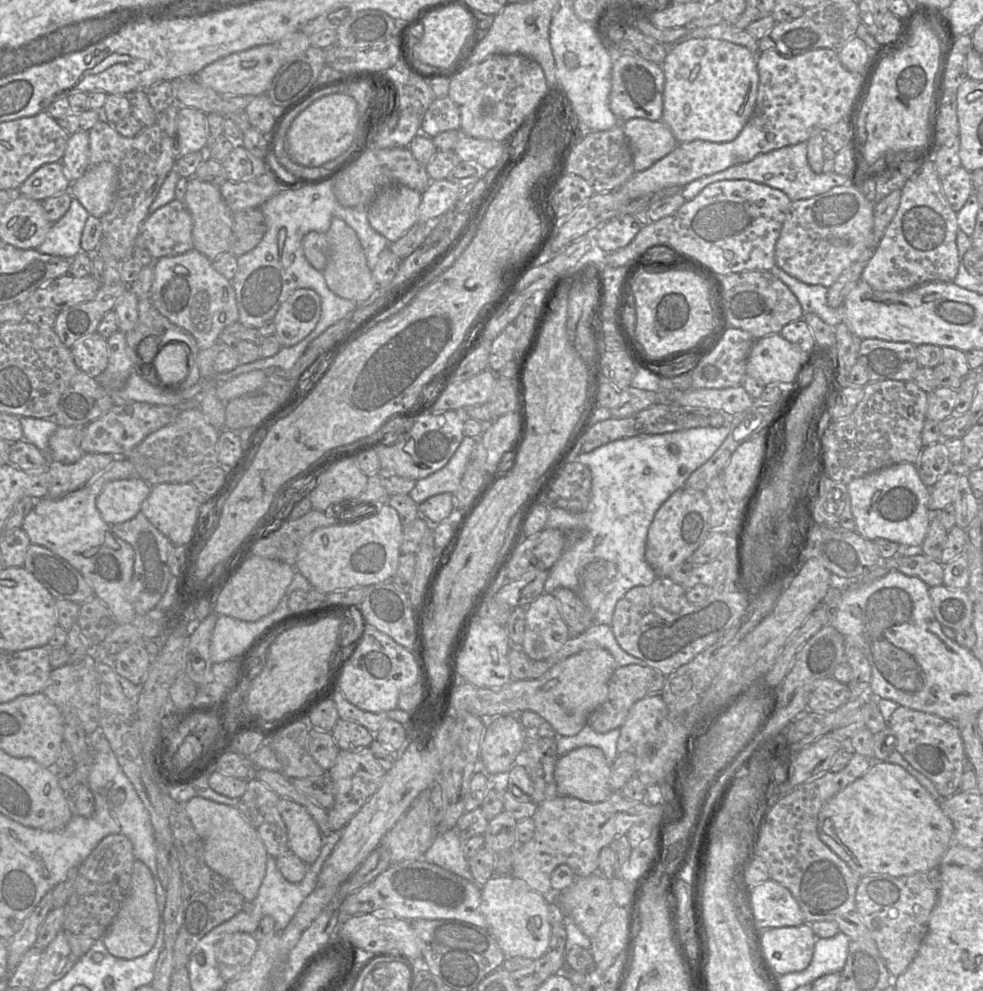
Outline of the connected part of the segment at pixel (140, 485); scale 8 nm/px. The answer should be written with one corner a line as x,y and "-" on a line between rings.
140,477
111,481
98,495
96,507
107,524
121,524
140,512
151,488
152,486

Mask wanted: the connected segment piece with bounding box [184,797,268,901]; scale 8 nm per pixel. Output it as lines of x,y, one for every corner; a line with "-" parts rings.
193,797
184,809
202,839
204,860
221,875
245,900
253,901
266,873
268,853
255,828
237,807
220,804
203,797

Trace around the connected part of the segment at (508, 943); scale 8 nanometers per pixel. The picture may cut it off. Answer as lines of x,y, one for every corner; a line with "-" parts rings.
493,875
481,886
480,912
487,928
507,958
541,958
547,951
552,925
548,919
550,896
534,891
511,875

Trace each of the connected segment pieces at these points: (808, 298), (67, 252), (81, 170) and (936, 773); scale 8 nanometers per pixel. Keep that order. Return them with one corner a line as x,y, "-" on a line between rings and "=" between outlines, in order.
777,265
770,271
795,294
803,308
804,314
814,313
833,328
843,321
844,306
842,304
839,307
832,308
828,305
827,287
804,283
792,277
=
72,198
68,211
52,224
37,250
44,254
73,259
81,249
81,237
89,212
77,198
=
78,131
69,136
61,162
72,182
85,174
90,167
89,131
=
899,705
892,713
888,727
896,736
896,751
935,785
940,796
947,798
959,791
967,765
963,741
955,723

